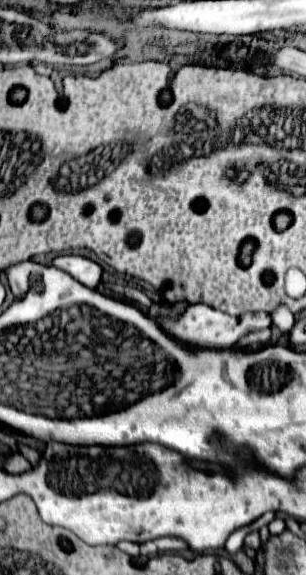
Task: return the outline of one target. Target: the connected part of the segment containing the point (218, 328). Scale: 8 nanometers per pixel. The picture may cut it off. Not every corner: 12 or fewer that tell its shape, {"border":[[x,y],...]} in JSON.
{"border":[[206,304],[188,306],[176,320],[160,318],[192,348],[232,348],[268,328],[270,316],[240,318]]}

